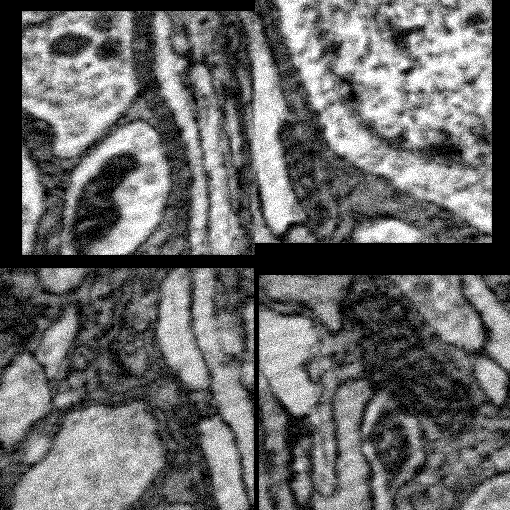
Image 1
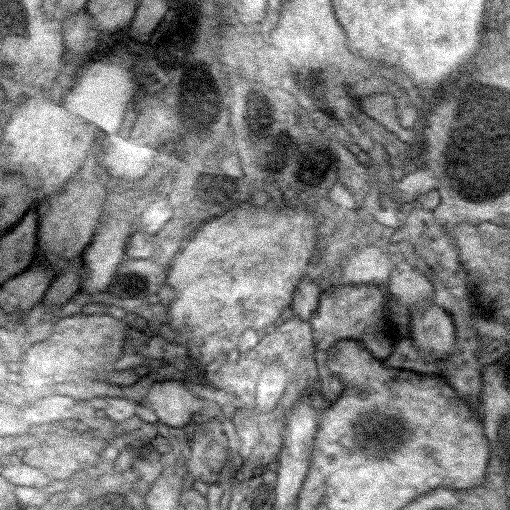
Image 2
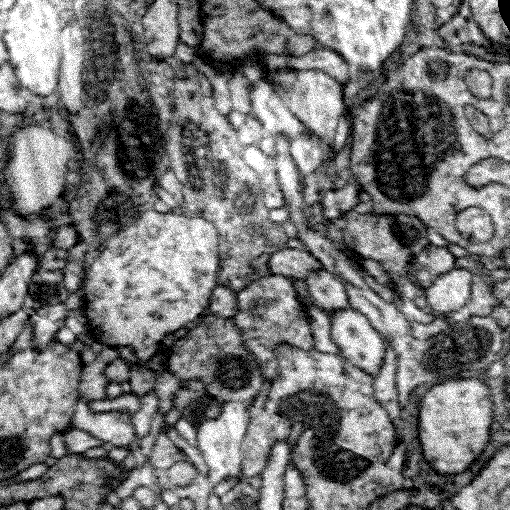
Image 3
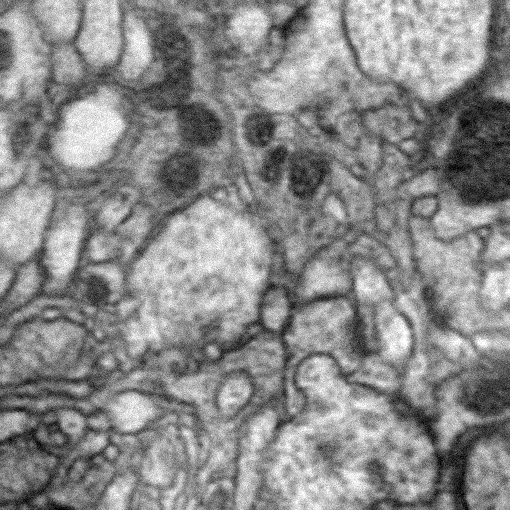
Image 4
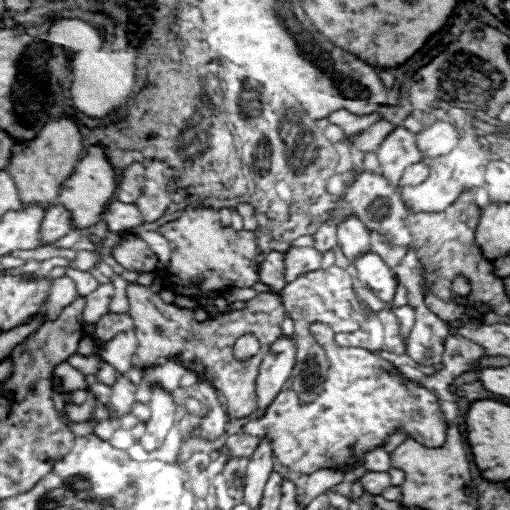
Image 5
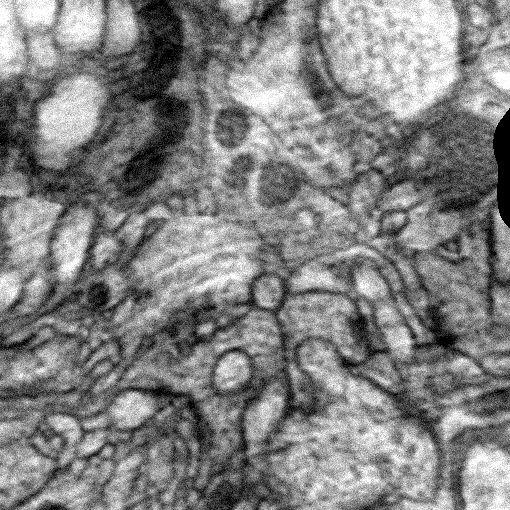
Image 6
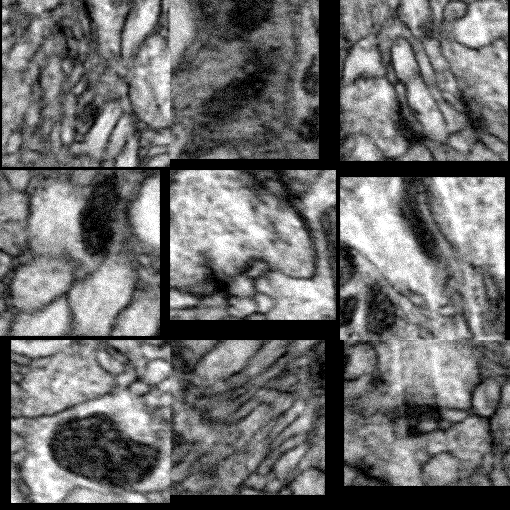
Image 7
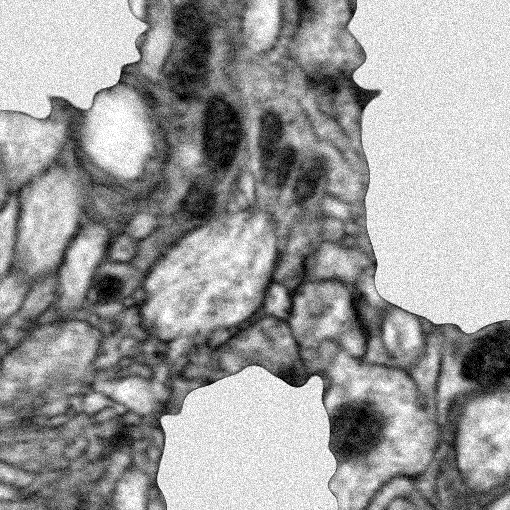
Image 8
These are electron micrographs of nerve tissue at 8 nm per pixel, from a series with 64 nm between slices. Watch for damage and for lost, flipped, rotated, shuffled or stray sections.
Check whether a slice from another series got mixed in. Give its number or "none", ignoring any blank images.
1

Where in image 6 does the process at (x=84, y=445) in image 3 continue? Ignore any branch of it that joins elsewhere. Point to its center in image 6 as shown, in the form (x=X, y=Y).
(x=63, y=423)

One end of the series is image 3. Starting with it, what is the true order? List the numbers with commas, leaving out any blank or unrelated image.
3, 8, 2, 4, 6, 7, 5

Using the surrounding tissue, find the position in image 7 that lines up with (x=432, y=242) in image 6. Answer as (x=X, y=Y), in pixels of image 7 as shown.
(x=490, y=35)

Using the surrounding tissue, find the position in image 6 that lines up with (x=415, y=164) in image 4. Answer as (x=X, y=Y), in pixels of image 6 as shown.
(x=386, y=179)

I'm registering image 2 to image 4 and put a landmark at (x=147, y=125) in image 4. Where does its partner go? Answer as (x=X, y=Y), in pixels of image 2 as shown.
(x=152, y=91)

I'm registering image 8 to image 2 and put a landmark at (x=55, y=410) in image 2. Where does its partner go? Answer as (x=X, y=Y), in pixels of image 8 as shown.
(x=27, y=409)

